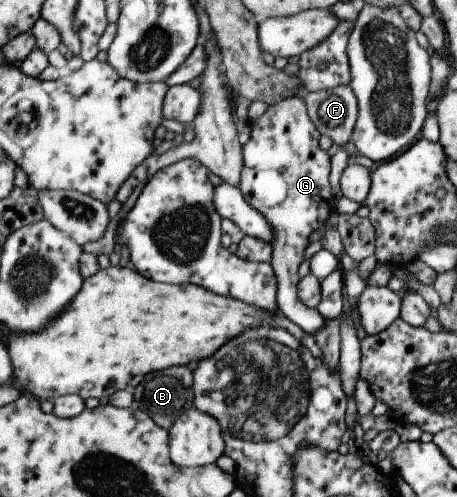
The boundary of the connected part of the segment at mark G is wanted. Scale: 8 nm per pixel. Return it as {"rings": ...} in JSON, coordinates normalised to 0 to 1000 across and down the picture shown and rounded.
{"rings":[[[650,193],[621,197],[593,209],[575,231],[549,243],[543,256],[547,258],[545,280],[530,292],[532,340],[519,380],[532,400],[580,439],[595,465],[586,531],[604,561],[604,622],[608,630],[632,642],[637,650],[652,654],[665,670],[683,672],[707,654],[709,642],[691,620],[667,618],[654,606],[648,588],[648,573],[656,563],[650,555],[650,537],[665,521],[663,505],[681,489],[676,473],[685,463],[705,459],[729,425],[735,398],[720,386],[720,366],[716,366],[720,314],[711,302],[696,294],[700,268],[676,239],[665,203]]]}

